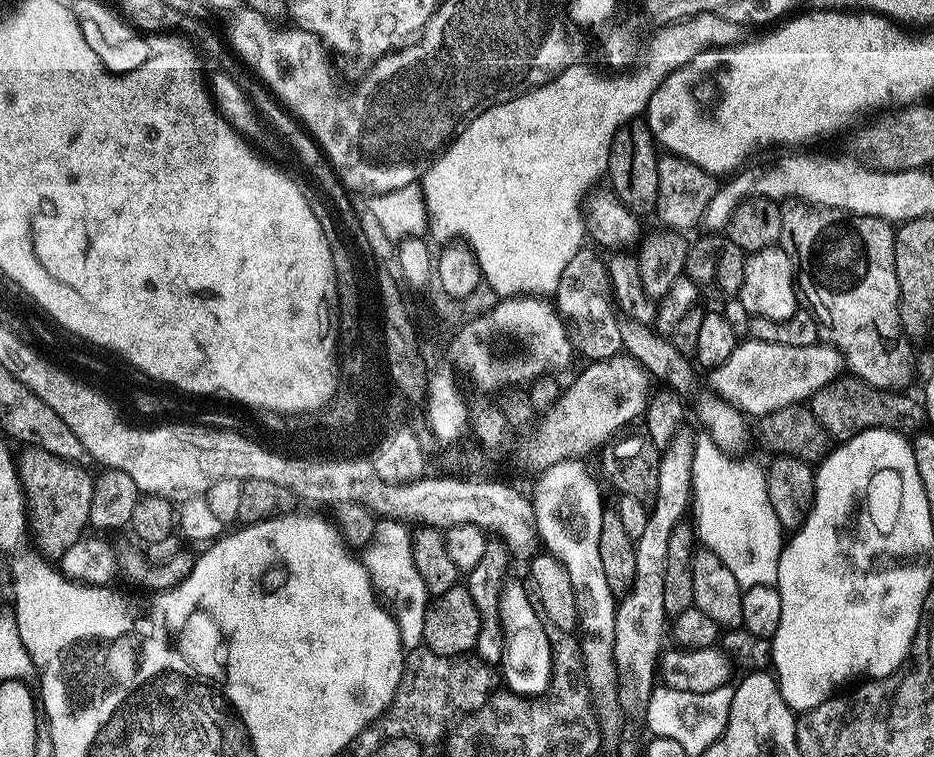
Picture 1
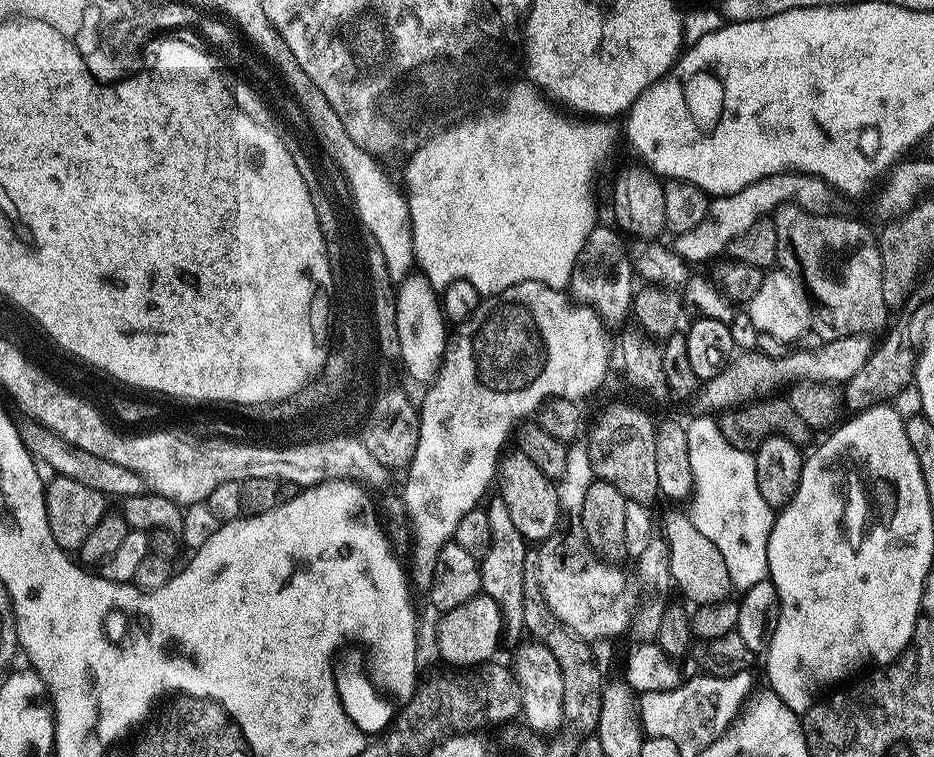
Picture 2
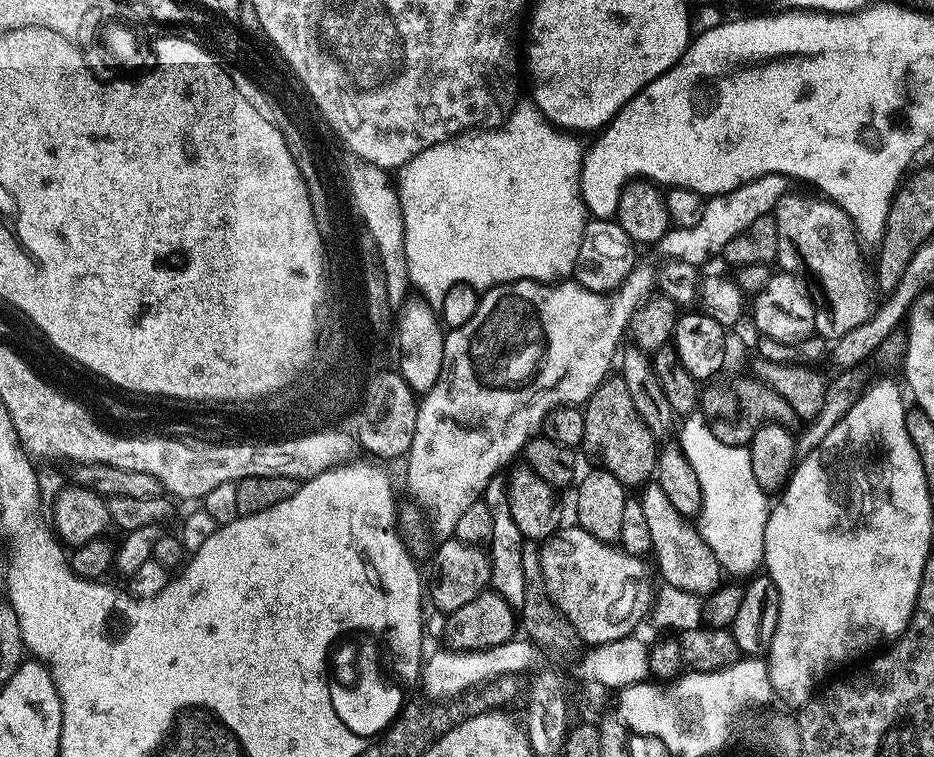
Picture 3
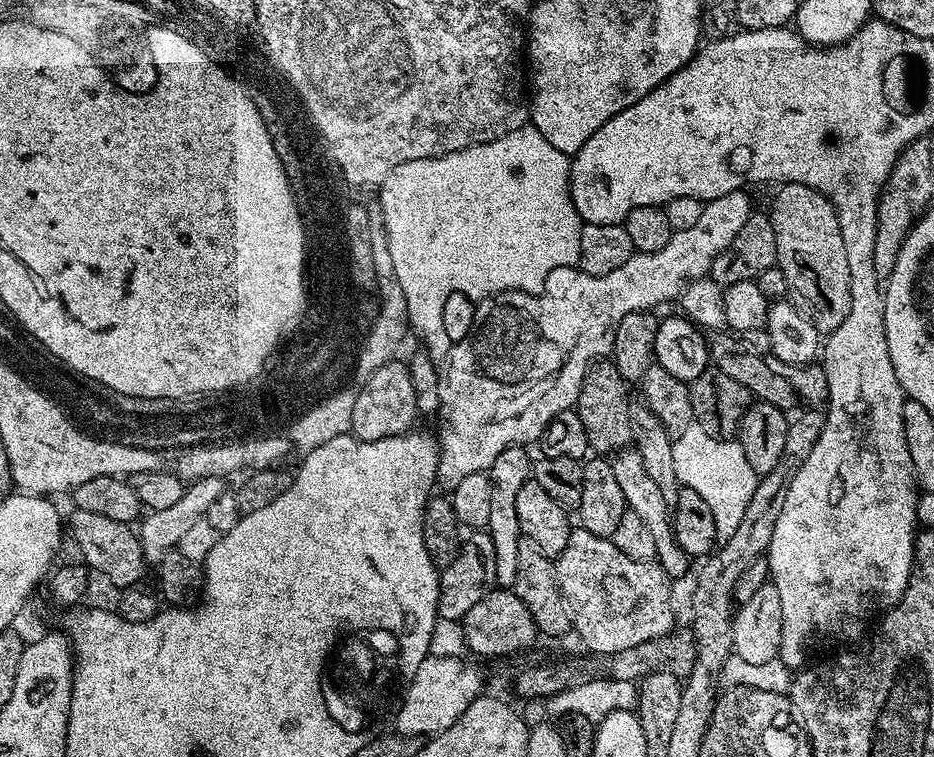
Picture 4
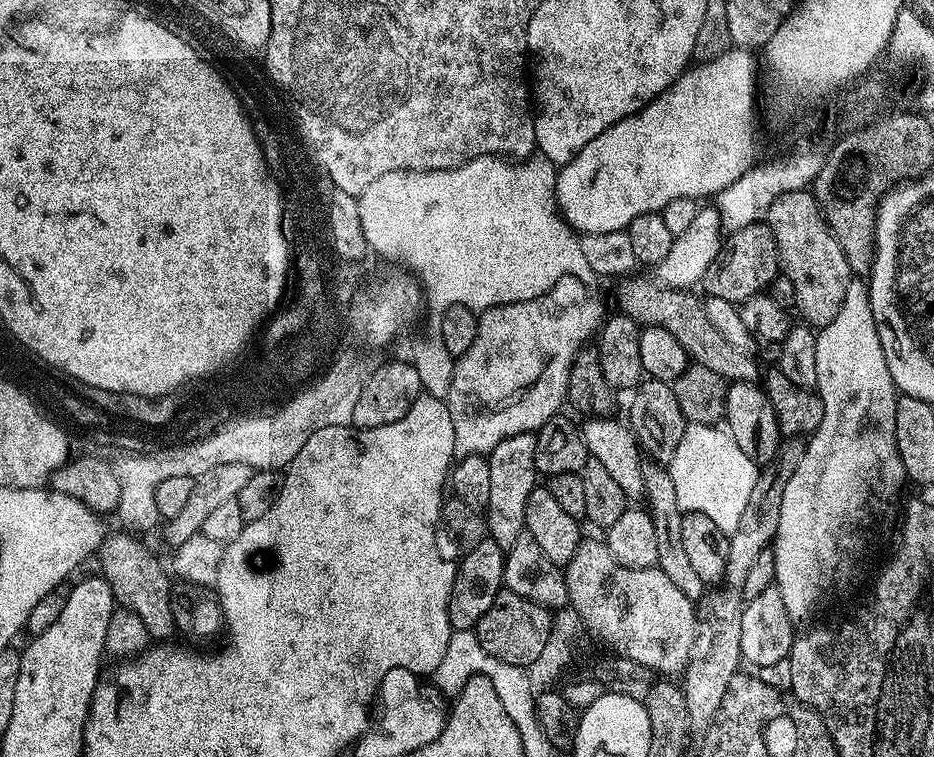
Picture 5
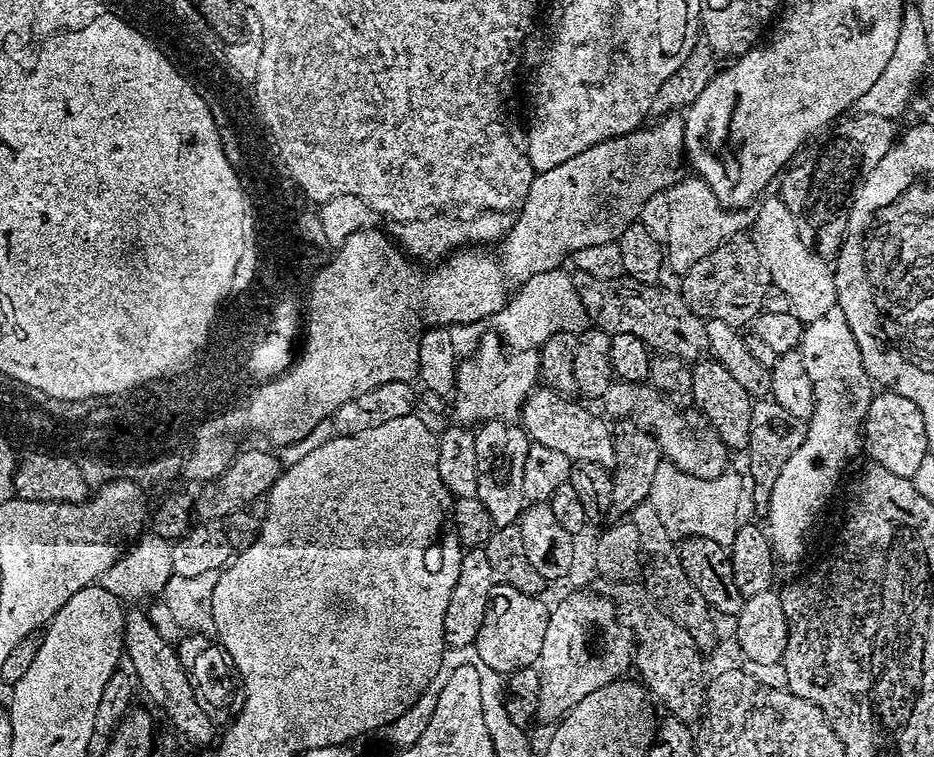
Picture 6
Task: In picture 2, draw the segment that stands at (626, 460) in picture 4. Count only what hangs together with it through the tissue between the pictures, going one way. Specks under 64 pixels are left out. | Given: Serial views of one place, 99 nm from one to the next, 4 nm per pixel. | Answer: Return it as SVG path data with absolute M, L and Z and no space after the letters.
M668 512L664 516L663 535L669 545L670 574L675 587L688 600L693 600L693 605L723 604L729 599L733 591L730 582L730 573L726 571L726 562L722 554L718 554L718 546L710 542L710 538L698 534L698 526L694 526L691 515L684 512Z

